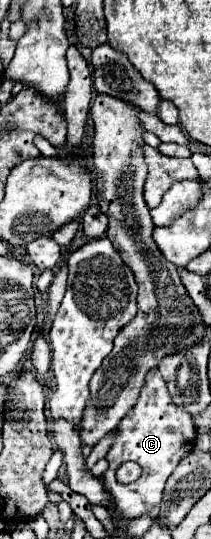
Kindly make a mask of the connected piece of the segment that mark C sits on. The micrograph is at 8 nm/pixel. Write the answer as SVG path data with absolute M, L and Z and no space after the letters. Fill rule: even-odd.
M157 367L151 369L151 373L147 373L145 377L145 385L139 393L135 407L127 413L127 417L121 419L117 441L107 453L109 469L103 475L103 483L105 489L111 491L115 511L119 513L121 519L135 519L141 517L143 513L149 513L151 517L159 515L165 481L175 471L177 463L193 449L193 441L195 441L195 427L191 415L183 407L171 401L171 395L167 391L161 373L157 371ZM125 461L135 461L143 467L141 477L129 485L121 485L115 479L117 467Z

